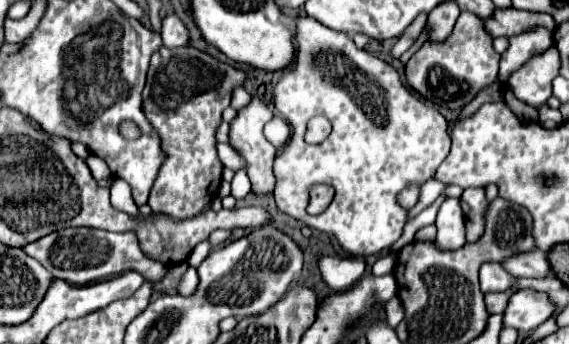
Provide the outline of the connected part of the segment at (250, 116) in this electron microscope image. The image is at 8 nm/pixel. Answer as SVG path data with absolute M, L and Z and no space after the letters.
M258 98L238 112L238 118L230 124L230 144L246 158L246 174L252 184L262 184L262 190L274 190L272 164L276 158L276 148L264 138L262 128L272 118L272 112Z

